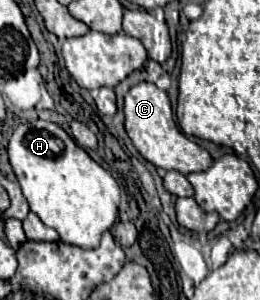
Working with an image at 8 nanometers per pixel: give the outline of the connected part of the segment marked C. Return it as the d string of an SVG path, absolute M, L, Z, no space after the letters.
M142 81L130 87L130 91L124 97L124 125L138 153L156 167L162 167L166 171L174 169L180 173L192 173L192 171L204 171L212 165L210 153L180 133L180 129L174 123L174 115L166 91L160 91L154 83Z

